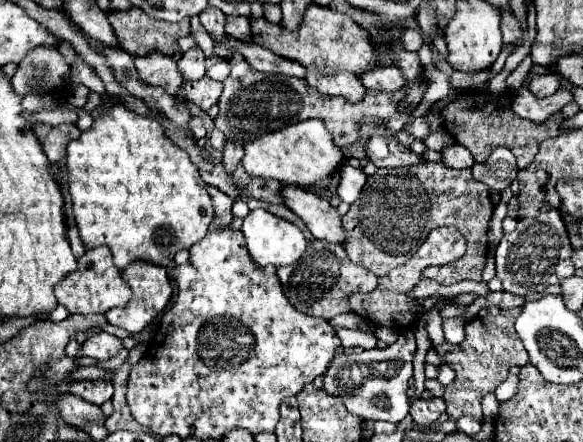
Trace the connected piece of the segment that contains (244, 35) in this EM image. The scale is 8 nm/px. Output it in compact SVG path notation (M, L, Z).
M228 16L228 18L226 18L226 34L232 36L234 40L250 42L250 40L252 40L250 20L244 18L244 16Z

